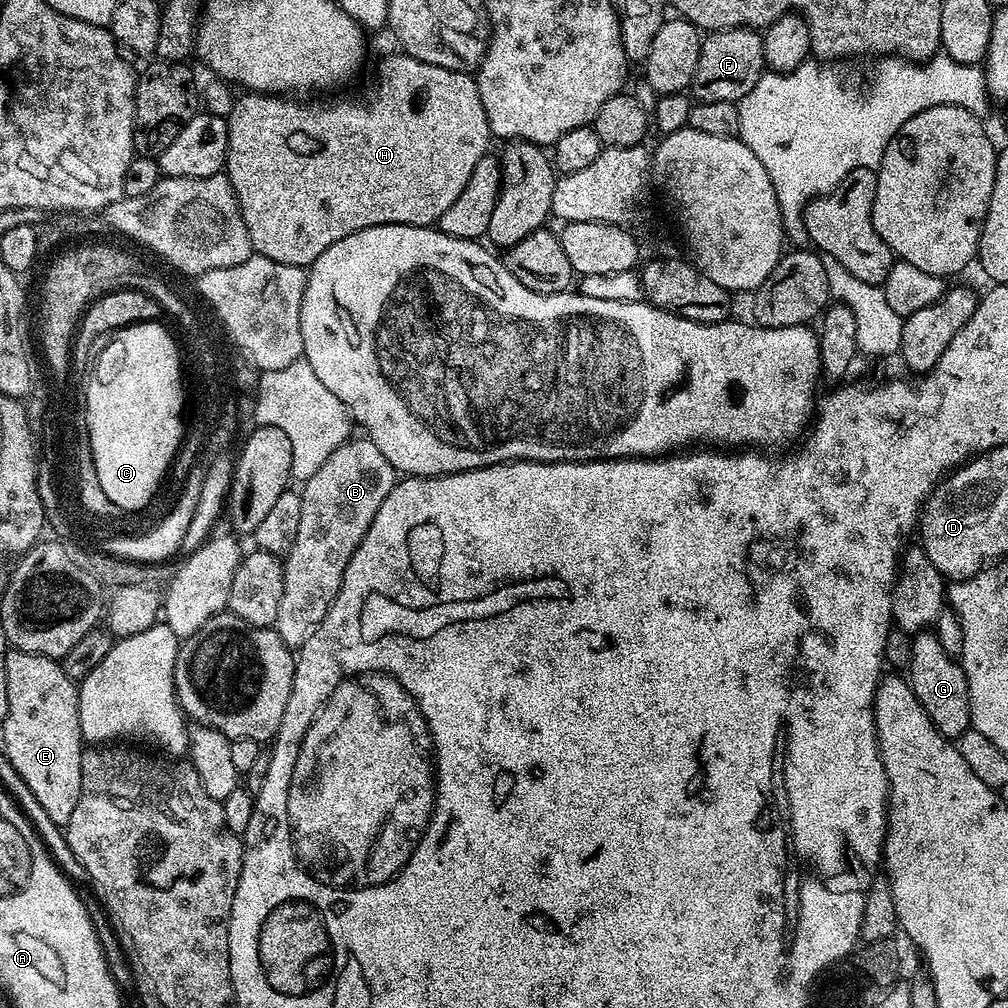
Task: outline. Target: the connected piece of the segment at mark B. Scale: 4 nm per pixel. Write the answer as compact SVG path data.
M349 438L344 441L326 462L308 480L303 481L300 497L302 498L302 518L298 521L298 538L294 538L294 546L283 557L284 581L282 582L282 602L278 602L278 618L274 625L282 642L293 650L298 650L314 634L314 630L322 622L322 618L330 610L338 590L342 586L342 578L354 550L362 542L366 530L370 530L370 522L374 522L374 514L378 514L378 506L386 502L386 494L398 483L398 473L390 462L386 462L386 454L374 446L367 438Z

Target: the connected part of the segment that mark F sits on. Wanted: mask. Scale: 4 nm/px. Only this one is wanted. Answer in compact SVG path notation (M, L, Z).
M726 28L722 32L711 33L700 46L698 70L694 70L694 78L690 85L691 95L702 104L736 104L746 94L750 94L750 90L754 90L754 86L766 72L763 41L763 35L750 28Z

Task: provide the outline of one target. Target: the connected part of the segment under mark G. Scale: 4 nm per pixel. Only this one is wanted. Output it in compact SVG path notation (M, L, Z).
M925 630L912 636L912 663L910 665L910 683L918 702L926 710L930 722L943 736L958 738L967 732L971 722L970 694L968 693L968 679L963 667L952 661L950 653L944 649L944 644L932 633Z

